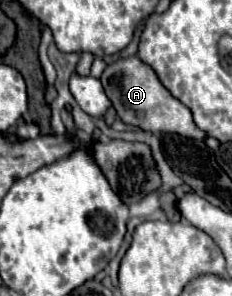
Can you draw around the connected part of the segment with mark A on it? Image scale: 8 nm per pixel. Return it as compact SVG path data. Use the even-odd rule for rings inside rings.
M137 55L117 59L115 63L107 65L107 69L101 75L101 83L107 91L113 109L117 111L117 117L123 123L137 125L139 129L149 133L177 133L187 139L207 139L207 133L195 125L191 109L185 107L179 99L175 99L159 81L153 67L143 63Z

